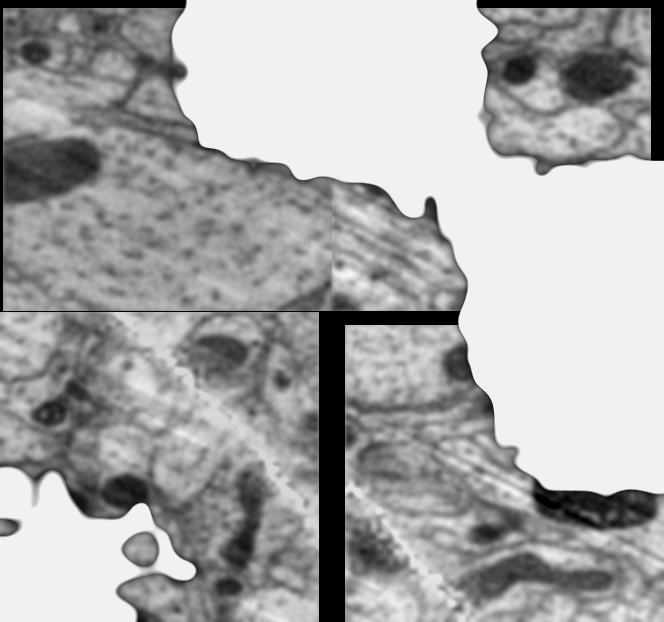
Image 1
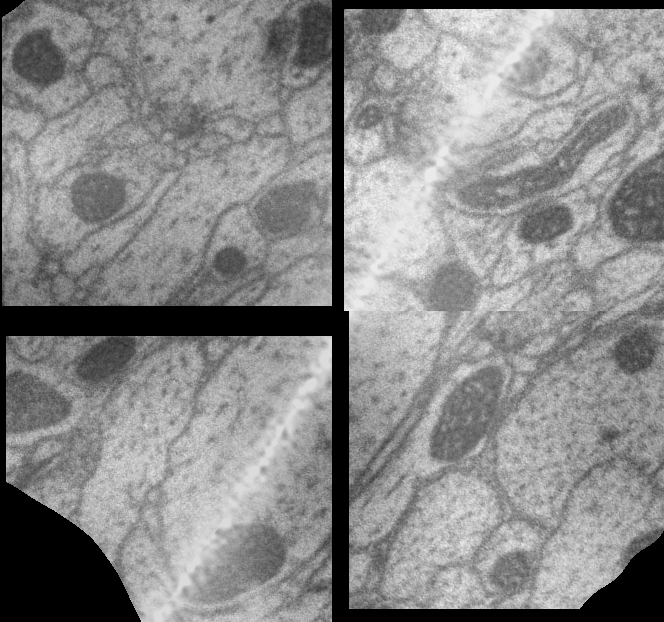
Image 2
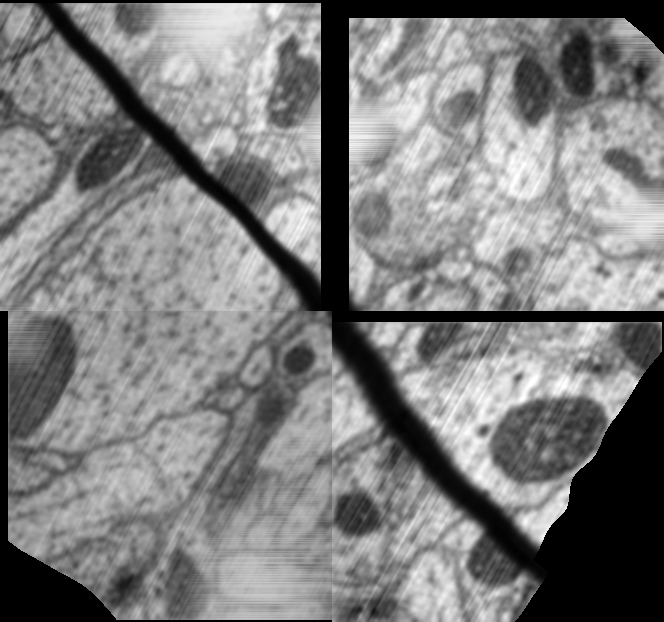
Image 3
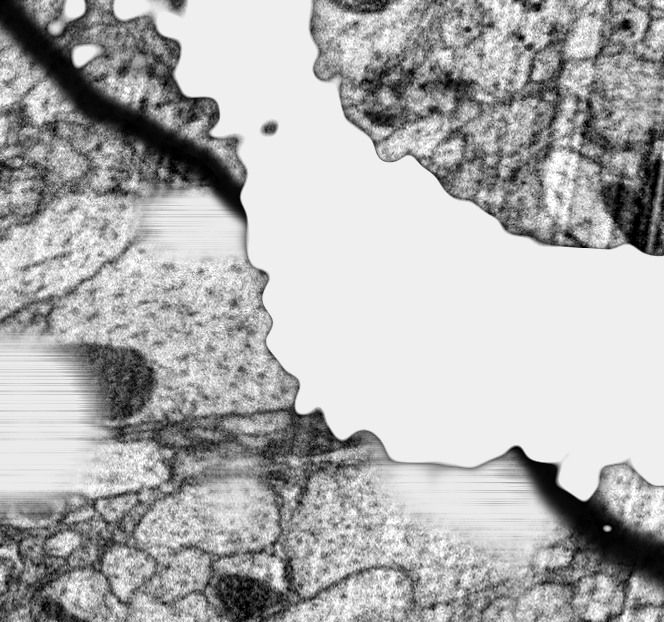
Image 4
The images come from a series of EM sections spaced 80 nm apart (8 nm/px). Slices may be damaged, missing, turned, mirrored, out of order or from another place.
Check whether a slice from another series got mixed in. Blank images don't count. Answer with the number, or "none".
none

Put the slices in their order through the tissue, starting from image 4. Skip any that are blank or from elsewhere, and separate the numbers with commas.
4, 3, 2, 1

